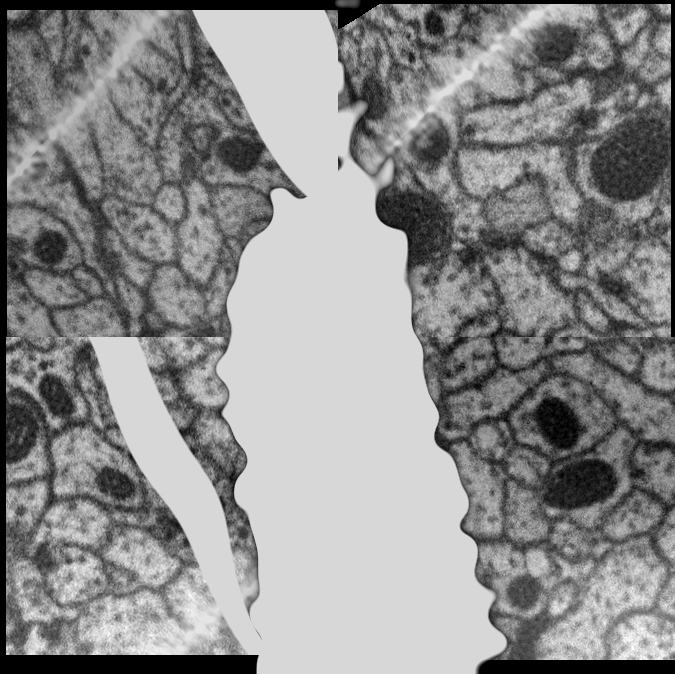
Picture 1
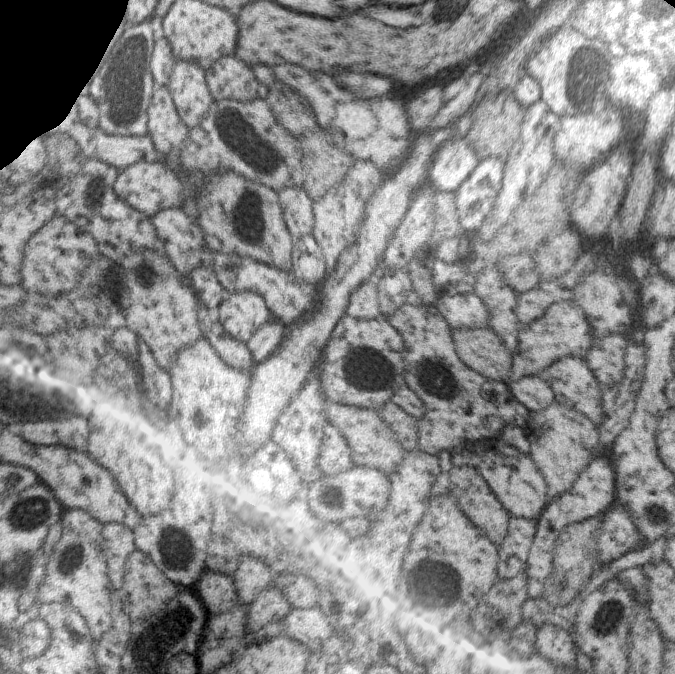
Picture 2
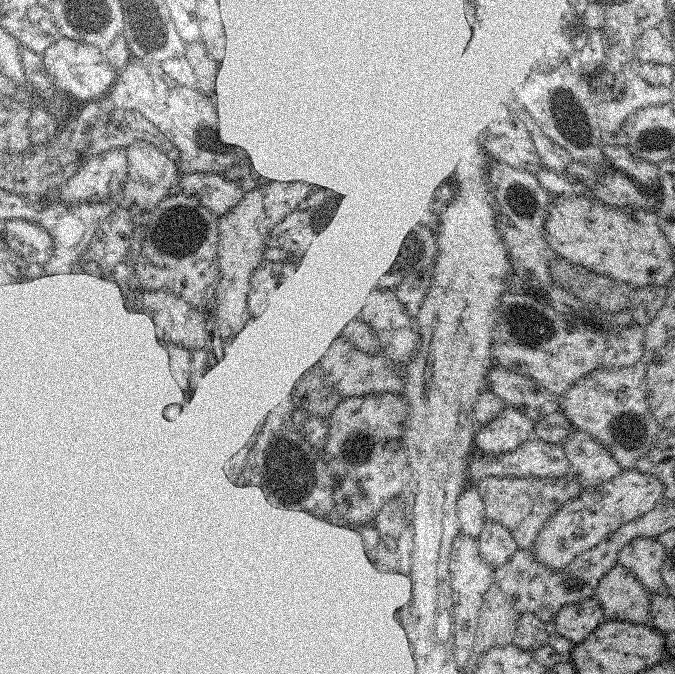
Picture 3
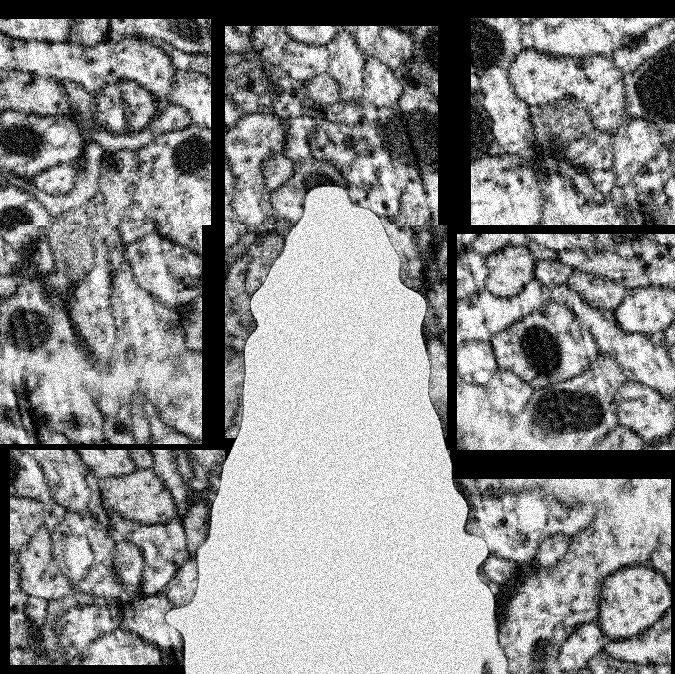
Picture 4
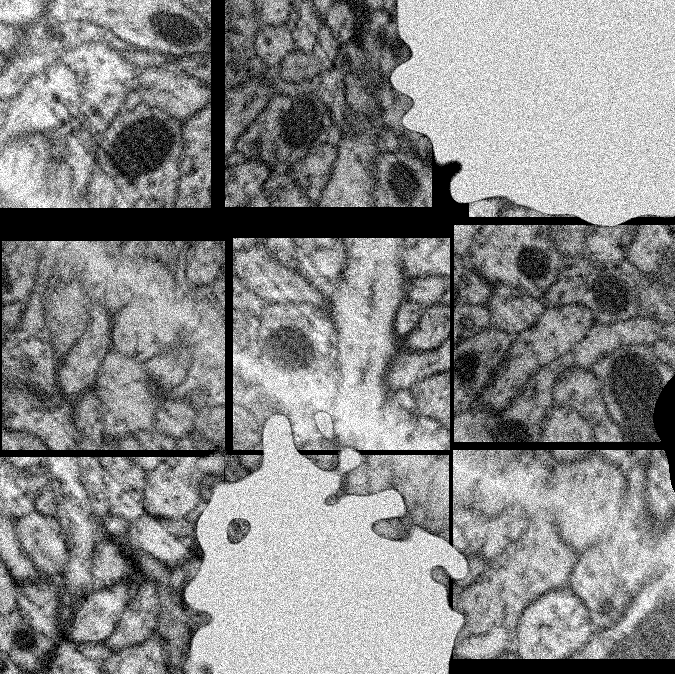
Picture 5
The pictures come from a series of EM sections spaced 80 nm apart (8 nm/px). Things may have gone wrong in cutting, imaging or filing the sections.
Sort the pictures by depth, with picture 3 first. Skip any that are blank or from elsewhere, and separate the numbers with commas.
3, 5, 2, 4, 1

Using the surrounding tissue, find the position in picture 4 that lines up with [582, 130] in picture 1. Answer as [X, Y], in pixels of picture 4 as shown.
[629, 52]

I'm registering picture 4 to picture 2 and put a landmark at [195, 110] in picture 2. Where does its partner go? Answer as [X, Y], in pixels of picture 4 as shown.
[629, 405]

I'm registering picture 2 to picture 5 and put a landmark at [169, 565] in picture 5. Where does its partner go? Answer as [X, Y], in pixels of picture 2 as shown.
[615, 260]

